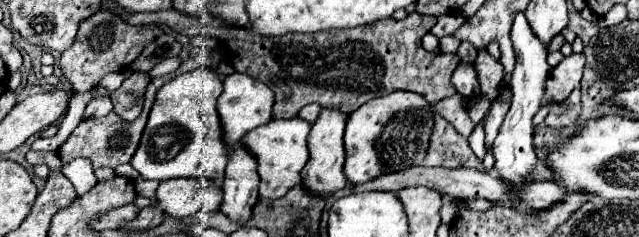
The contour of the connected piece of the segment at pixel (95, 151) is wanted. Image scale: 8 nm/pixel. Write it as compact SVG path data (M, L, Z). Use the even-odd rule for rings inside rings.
M168 73L168 75L162 75L162 77L156 77L150 81L148 89L146 89L146 101L144 101L144 109L142 109L142 115L128 123L124 121L122 117L118 117L116 113L108 113L106 117L100 117L100 119L88 119L88 121L82 121L72 133L70 137L62 143L62 147L58 149L60 153L60 159L62 163L70 163L78 157L84 157L84 159L90 159L92 161L92 167L94 169L100 169L100 167L118 167L122 163L130 163L132 155L136 153L136 147L140 145L140 137L142 137L142 131L144 131L144 125L146 125L146 119L148 119L148 111L154 103L154 95L156 91L174 79L174 73Z

